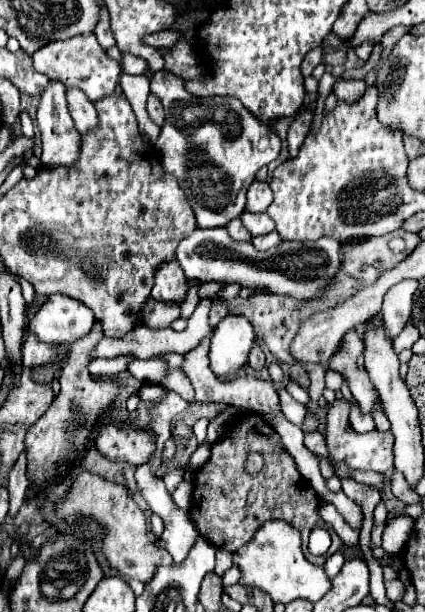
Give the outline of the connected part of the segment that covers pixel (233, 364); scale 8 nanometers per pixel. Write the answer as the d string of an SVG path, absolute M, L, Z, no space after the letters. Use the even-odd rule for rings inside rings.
M226 316L220 324L218 330L214 330L212 336L212 346L210 346L210 370L218 376L218 378L226 378L228 374L236 374L246 362L248 362L248 354L254 346L254 330L250 326L250 322L242 316Z

